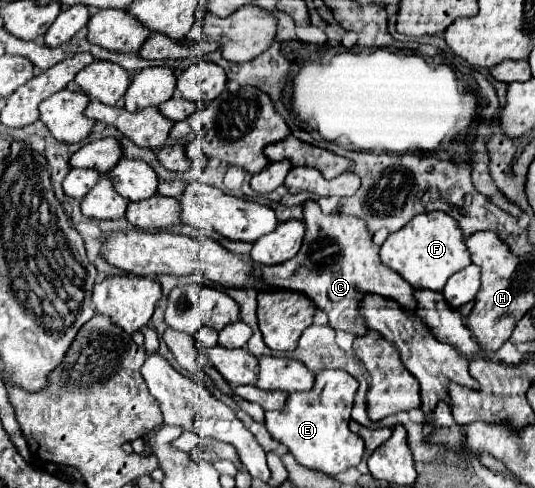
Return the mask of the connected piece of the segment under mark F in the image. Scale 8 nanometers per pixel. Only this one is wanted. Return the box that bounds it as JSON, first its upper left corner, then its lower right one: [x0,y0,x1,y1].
[380,212,470,292]

